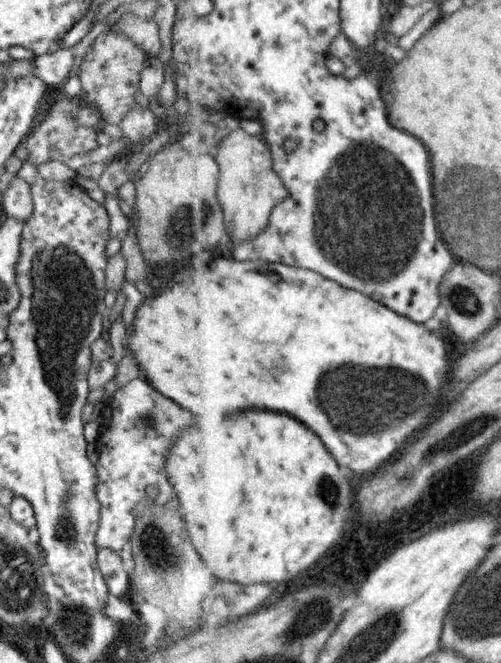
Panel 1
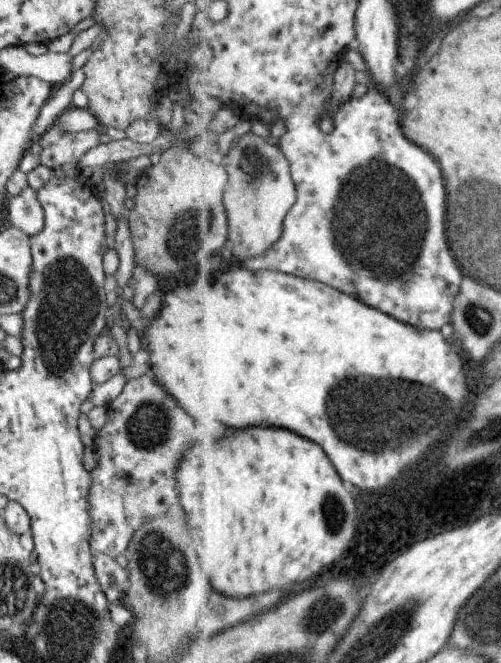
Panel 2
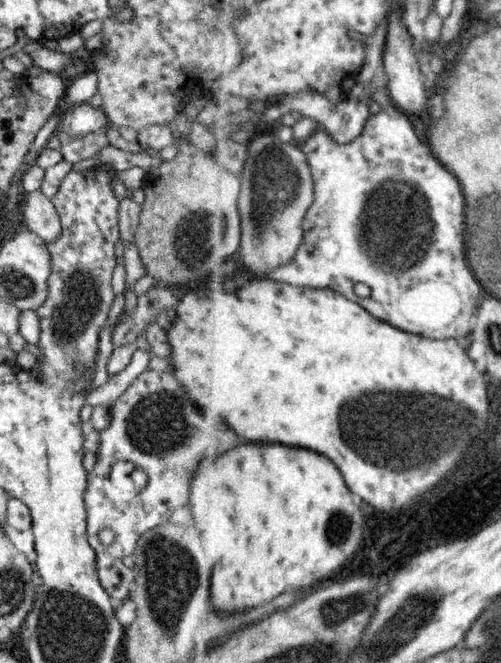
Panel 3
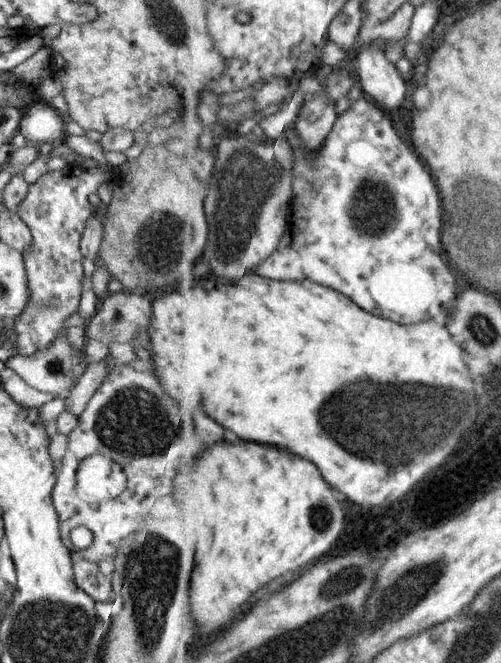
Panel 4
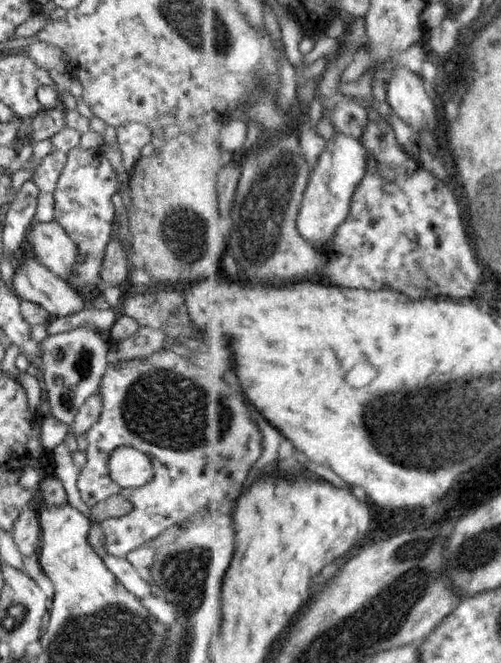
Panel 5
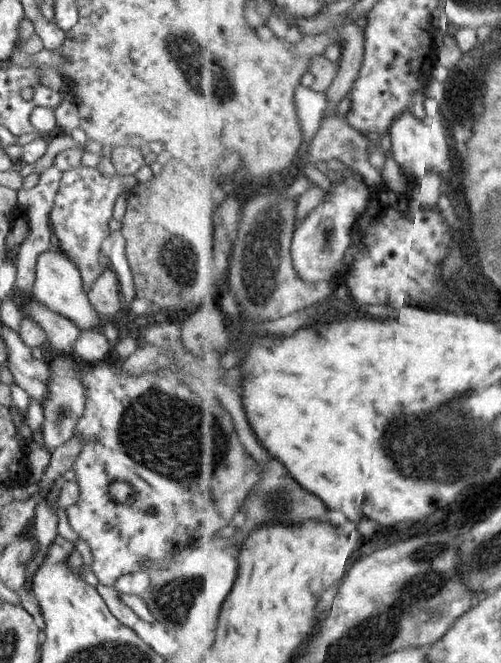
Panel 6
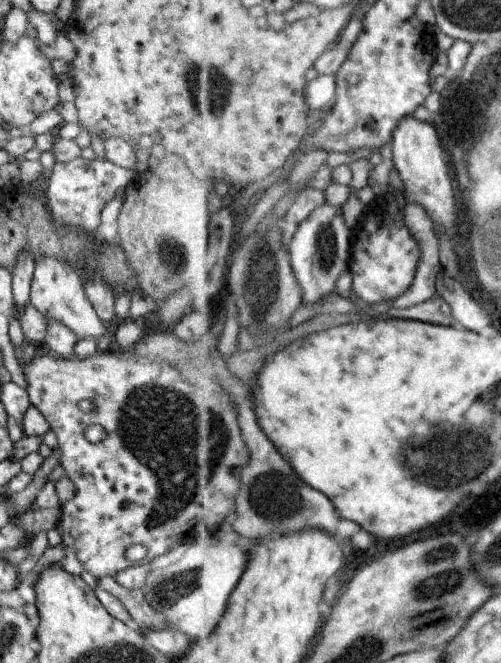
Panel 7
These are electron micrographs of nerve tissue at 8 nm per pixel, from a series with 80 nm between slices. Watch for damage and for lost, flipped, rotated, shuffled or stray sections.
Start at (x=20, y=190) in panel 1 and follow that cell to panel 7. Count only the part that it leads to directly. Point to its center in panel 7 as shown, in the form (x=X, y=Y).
(x=56, y=287)

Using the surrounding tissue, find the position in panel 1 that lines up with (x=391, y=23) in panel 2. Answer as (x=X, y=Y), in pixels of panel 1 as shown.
(x=379, y=15)

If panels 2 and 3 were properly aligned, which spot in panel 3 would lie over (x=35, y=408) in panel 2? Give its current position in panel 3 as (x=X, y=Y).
(x=42, y=402)

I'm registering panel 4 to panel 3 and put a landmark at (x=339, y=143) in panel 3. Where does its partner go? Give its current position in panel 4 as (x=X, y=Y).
(x=312, y=129)

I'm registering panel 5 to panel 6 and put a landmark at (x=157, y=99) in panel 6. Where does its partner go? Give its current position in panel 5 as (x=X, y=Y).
(x=159, y=75)

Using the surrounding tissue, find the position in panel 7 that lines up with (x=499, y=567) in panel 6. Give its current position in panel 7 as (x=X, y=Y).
(x=493, y=575)

